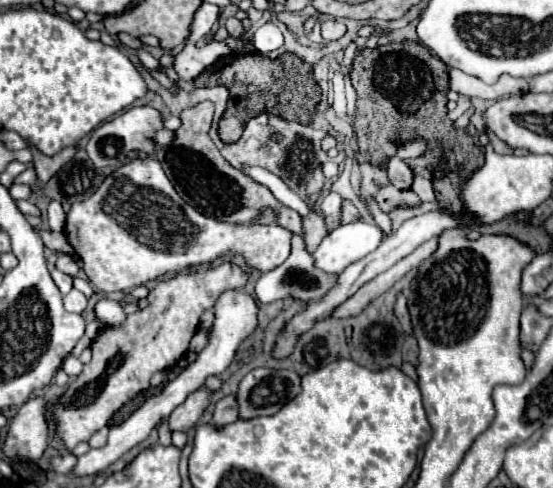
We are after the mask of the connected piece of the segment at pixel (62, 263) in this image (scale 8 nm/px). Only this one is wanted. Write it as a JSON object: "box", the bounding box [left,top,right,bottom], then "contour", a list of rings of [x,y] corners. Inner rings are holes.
{"box":[56,253,80,277],"contour":[[[60,253],[60,255],[58,255],[56,267],[58,267],[62,273],[66,273],[66,275],[72,275],[72,277],[74,277],[74,275],[80,271],[80,267],[76,265],[76,261],[74,261],[70,255],[64,255],[64,253]]]}

